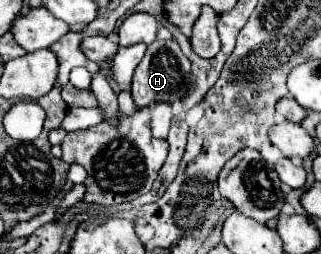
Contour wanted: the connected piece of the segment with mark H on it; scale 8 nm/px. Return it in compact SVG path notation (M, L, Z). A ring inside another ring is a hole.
M160 41L148 45L142 61L136 67L134 81L132 81L132 99L138 109L150 107L154 103L174 103L178 99L184 99L190 89L190 75L192 75L192 63L182 53L180 45L172 41Z

